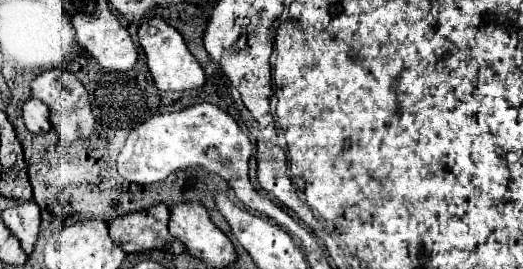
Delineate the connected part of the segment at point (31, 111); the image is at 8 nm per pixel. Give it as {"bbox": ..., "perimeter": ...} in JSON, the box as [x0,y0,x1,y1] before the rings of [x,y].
{"bbox":[22,99,52,135],"perimeter":[[[38,99],[26,101],[24,107],[22,107],[22,111],[24,111],[22,119],[24,119],[24,123],[26,123],[26,127],[28,127],[30,133],[40,135],[40,133],[48,133],[52,129],[50,109],[42,101],[38,101]]]}

